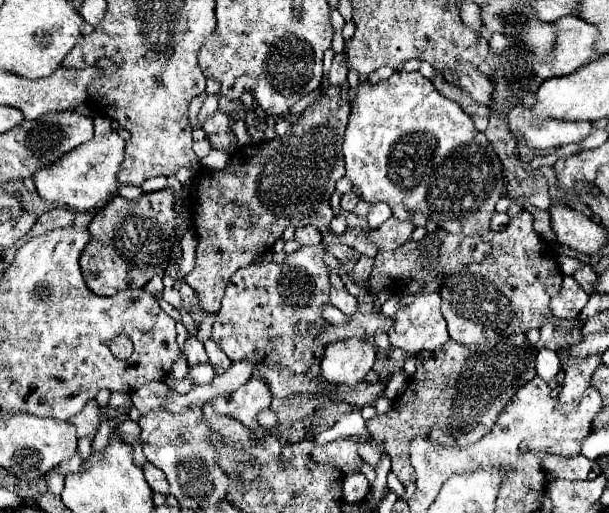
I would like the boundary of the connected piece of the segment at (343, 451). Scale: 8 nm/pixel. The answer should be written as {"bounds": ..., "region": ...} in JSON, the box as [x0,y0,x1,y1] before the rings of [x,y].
{"bounds":[310,437,366,475],"region":[[[346,437],[336,439],[324,447],[314,447],[310,459],[316,463],[330,463],[338,467],[344,475],[360,471],[362,457],[358,457],[358,445],[366,443],[366,437]]]}

